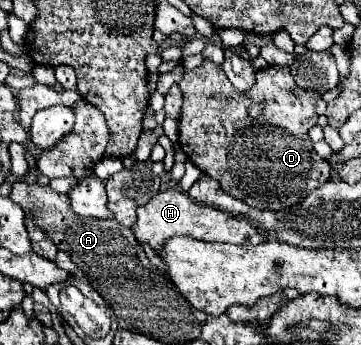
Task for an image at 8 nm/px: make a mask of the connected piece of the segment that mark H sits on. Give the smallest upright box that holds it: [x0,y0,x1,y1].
[129,187,265,253]

